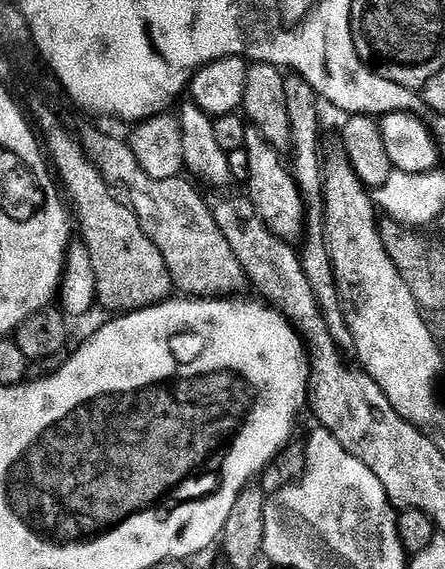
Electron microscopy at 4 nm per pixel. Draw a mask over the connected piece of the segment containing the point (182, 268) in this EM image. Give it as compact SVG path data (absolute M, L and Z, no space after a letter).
M89 126L80 132L79 138L106 181L121 185L129 193L127 198L131 207L139 216L149 239L159 248L173 277L173 285L178 291L181 290L182 295L198 298L233 296L240 291L237 289L241 285L246 285L245 273L235 252L231 252L231 244L227 244L227 236L223 236L223 232L219 232L219 224L215 224L212 205L208 201L205 203L204 196L185 176L167 180L147 176L124 137L116 138L113 134L104 134Z

